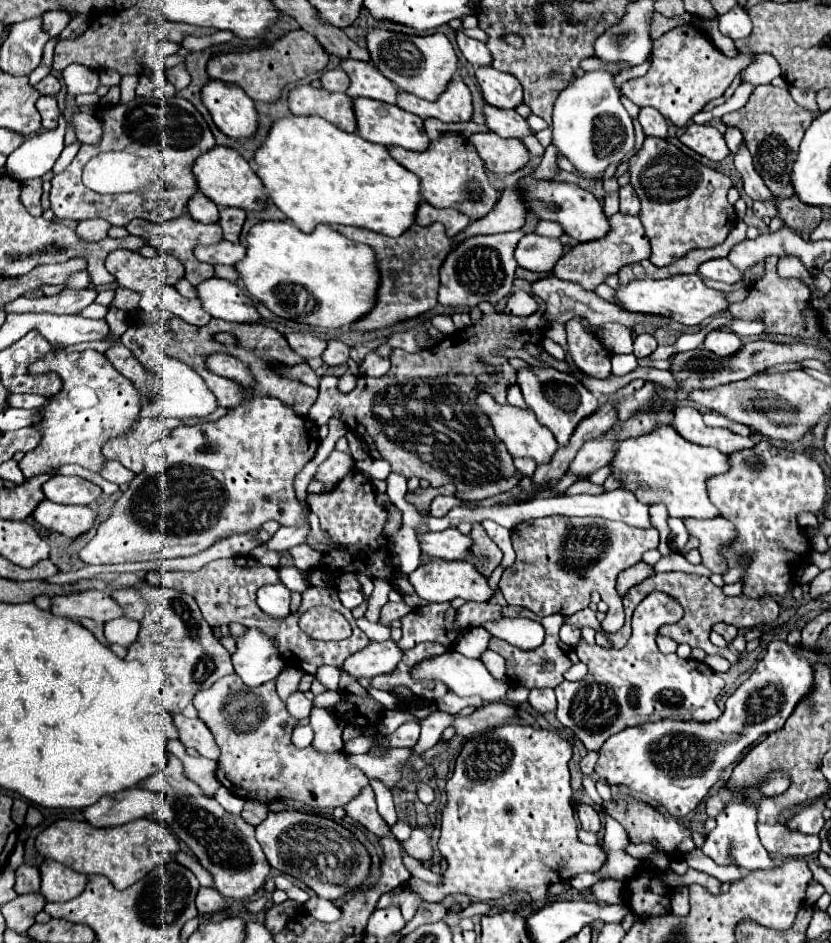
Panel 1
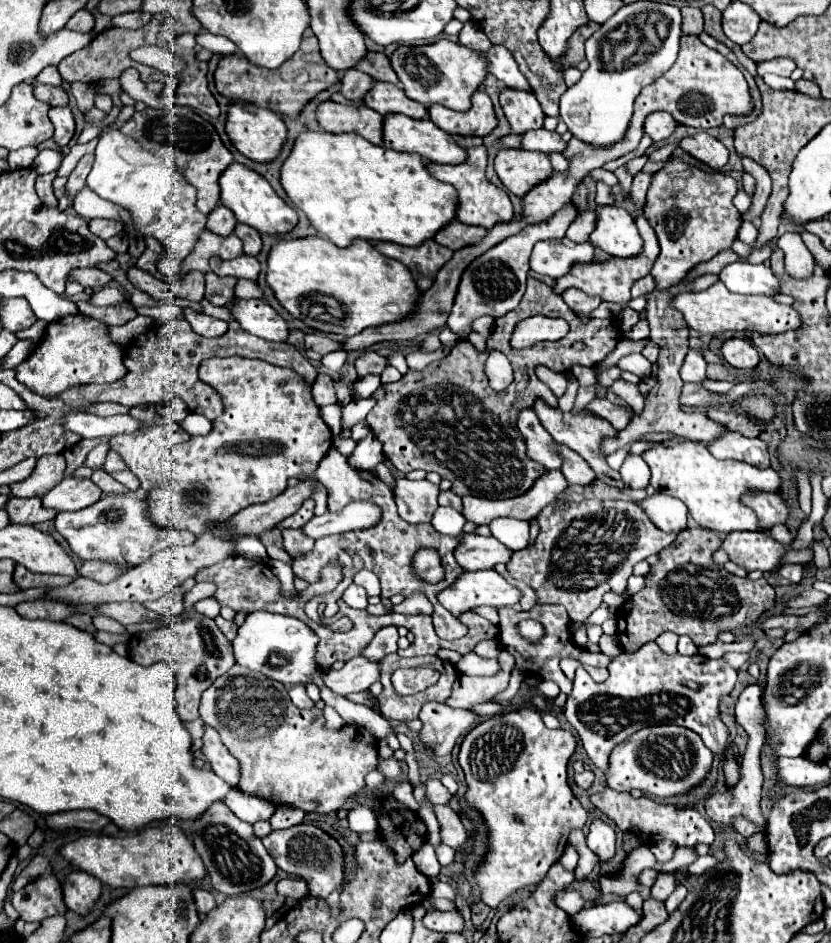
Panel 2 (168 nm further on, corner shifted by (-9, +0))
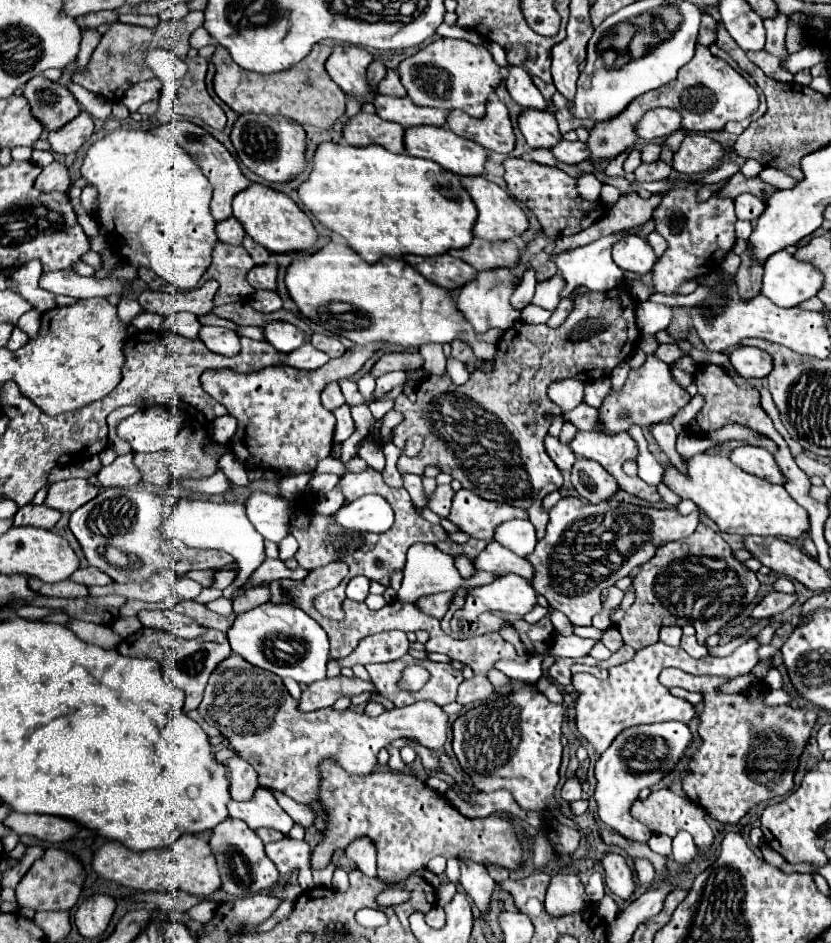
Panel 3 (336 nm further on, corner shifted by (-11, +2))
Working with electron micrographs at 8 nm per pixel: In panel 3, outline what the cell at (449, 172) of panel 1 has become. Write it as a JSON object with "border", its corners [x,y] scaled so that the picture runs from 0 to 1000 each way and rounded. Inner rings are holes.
{"border":[[[561,187],[554,191],[556,191],[556,197],[566,204],[568,212],[575,221],[575,233],[570,240],[570,250],[590,255],[590,257],[602,257],[602,255],[614,255],[619,250],[628,250],[635,244],[638,235],[635,235],[631,223],[611,208],[609,201],[604,201],[594,193],[587,193],[580,187]]]}

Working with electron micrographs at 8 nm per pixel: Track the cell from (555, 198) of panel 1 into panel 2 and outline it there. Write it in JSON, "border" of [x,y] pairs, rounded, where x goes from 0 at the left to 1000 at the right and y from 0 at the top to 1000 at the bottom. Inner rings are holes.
{"border":[[[717,218],[717,242],[710,248],[710,257],[734,271],[753,274],[765,271],[773,265],[773,252],[765,244],[761,229],[744,218]]]}

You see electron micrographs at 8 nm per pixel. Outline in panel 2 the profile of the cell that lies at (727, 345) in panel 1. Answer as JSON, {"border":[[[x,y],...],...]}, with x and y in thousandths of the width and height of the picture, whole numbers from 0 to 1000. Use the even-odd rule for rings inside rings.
{"border":[[[876,358],[869,365],[871,382],[883,390],[907,390],[915,384],[915,375],[910,367],[905,367],[898,358]]]}

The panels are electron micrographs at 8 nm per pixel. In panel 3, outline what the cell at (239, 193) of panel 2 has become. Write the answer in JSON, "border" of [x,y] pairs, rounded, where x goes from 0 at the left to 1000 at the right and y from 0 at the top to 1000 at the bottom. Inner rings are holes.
{"border":[[[303,195],[282,210],[279,218],[282,218],[282,231],[294,240],[296,248],[327,269],[363,267],[371,265],[383,255],[383,246],[375,240],[375,233],[359,221],[359,216],[344,206],[332,204],[323,197]]]}

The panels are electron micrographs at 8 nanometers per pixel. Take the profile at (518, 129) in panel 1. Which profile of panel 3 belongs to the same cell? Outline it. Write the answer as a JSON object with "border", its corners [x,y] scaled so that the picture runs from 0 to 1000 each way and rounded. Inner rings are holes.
{"border":[[[674,148],[674,153],[664,157],[664,163],[674,172],[681,172],[681,174],[698,174],[698,172],[708,172],[710,170],[710,159],[705,157],[703,151]]]}

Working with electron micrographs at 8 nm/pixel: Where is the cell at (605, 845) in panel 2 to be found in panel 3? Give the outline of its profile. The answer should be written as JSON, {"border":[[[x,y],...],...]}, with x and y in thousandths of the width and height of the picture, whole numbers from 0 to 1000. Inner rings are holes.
{"border":[[[732,906],[727,908],[724,918],[727,918],[727,937],[734,944],[734,948],[748,954],[758,954],[758,950],[765,944],[765,935],[751,910],[744,906]]]}

